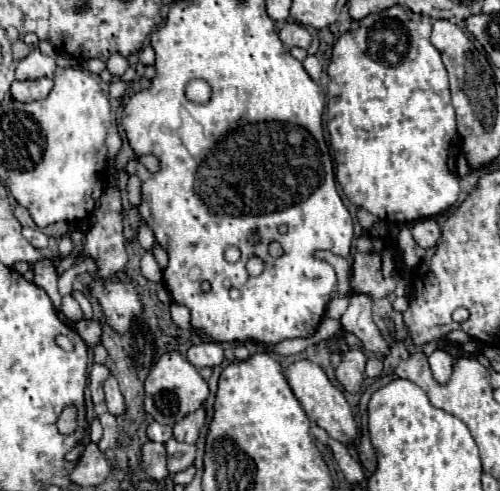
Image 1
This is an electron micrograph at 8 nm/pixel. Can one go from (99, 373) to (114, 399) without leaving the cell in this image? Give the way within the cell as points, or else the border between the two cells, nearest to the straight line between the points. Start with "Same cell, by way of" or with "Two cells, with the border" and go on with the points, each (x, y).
Two cells, with the border (105, 401), (105, 392), (103, 391), (103, 385), (104, 382), (111, 375)

